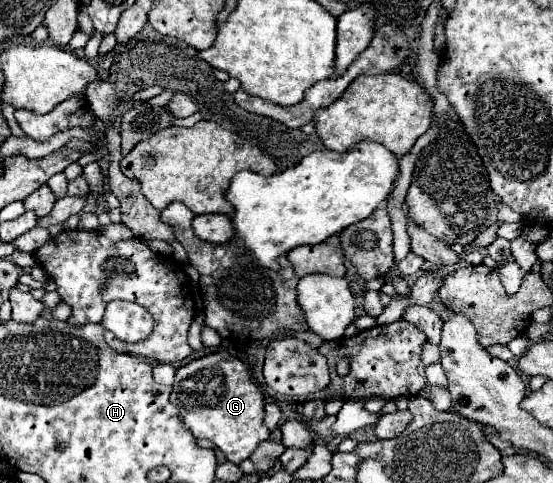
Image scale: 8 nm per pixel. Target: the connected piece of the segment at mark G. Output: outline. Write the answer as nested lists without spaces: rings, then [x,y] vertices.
[[[210,351],[176,369],[176,385],[172,393],[174,405],[180,409],[182,421],[196,439],[210,439],[230,463],[240,463],[268,439],[264,425],[264,395],[250,375],[248,367],[224,351]]]

